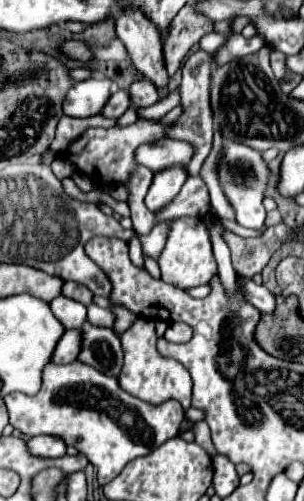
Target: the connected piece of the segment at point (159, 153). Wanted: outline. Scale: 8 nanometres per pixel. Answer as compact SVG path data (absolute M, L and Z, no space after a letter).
M162 138L152 144L142 144L136 150L136 164L150 168L152 172L160 172L160 168L168 168L172 164L188 164L194 154L194 148L188 142Z

